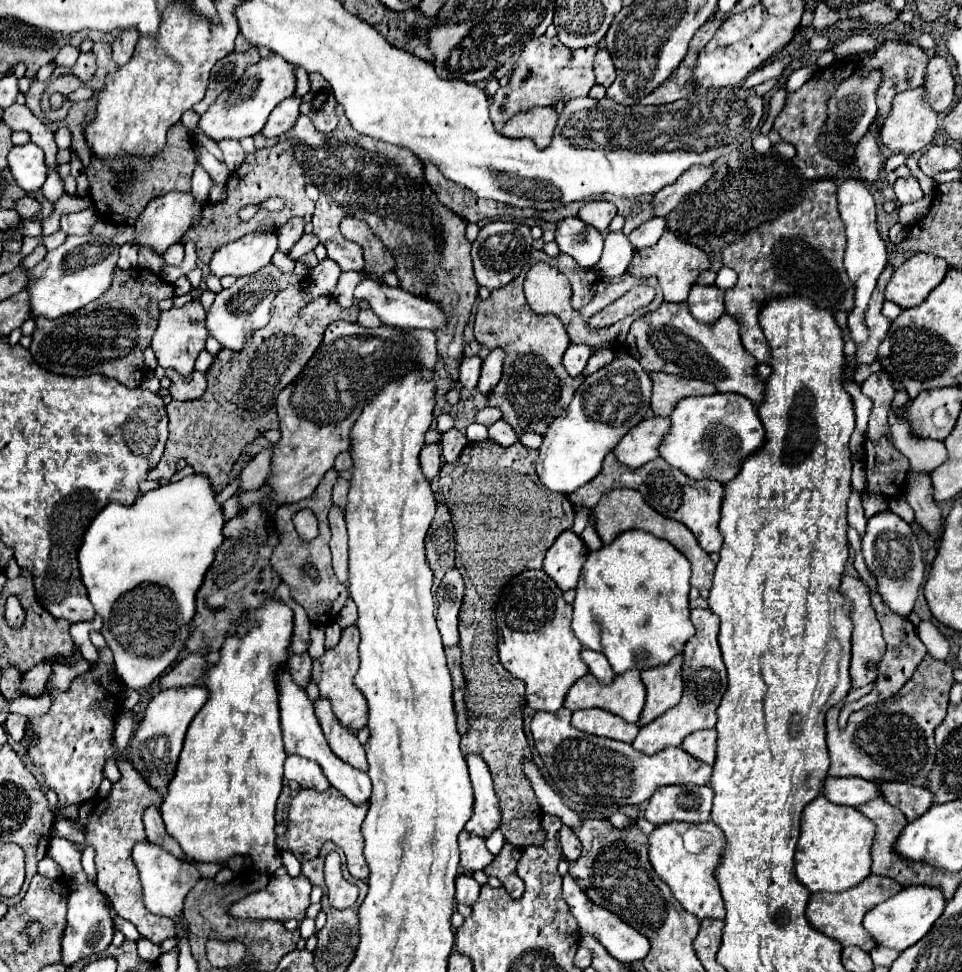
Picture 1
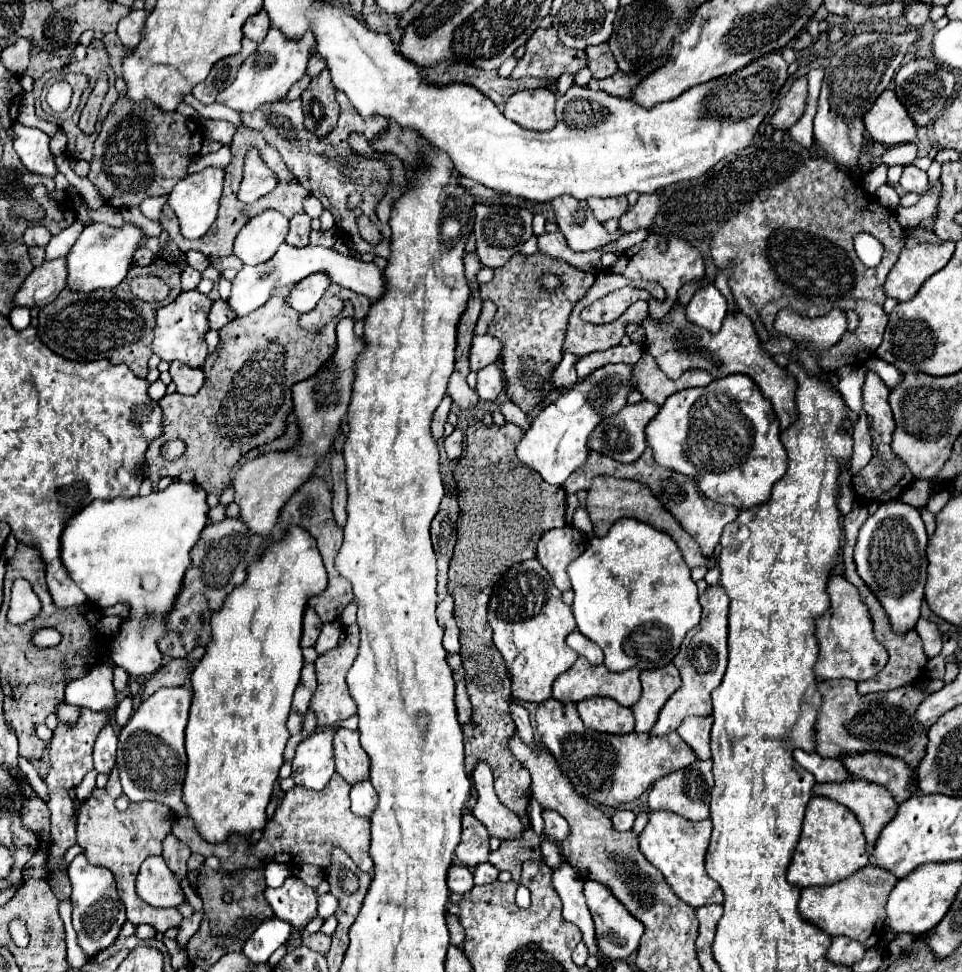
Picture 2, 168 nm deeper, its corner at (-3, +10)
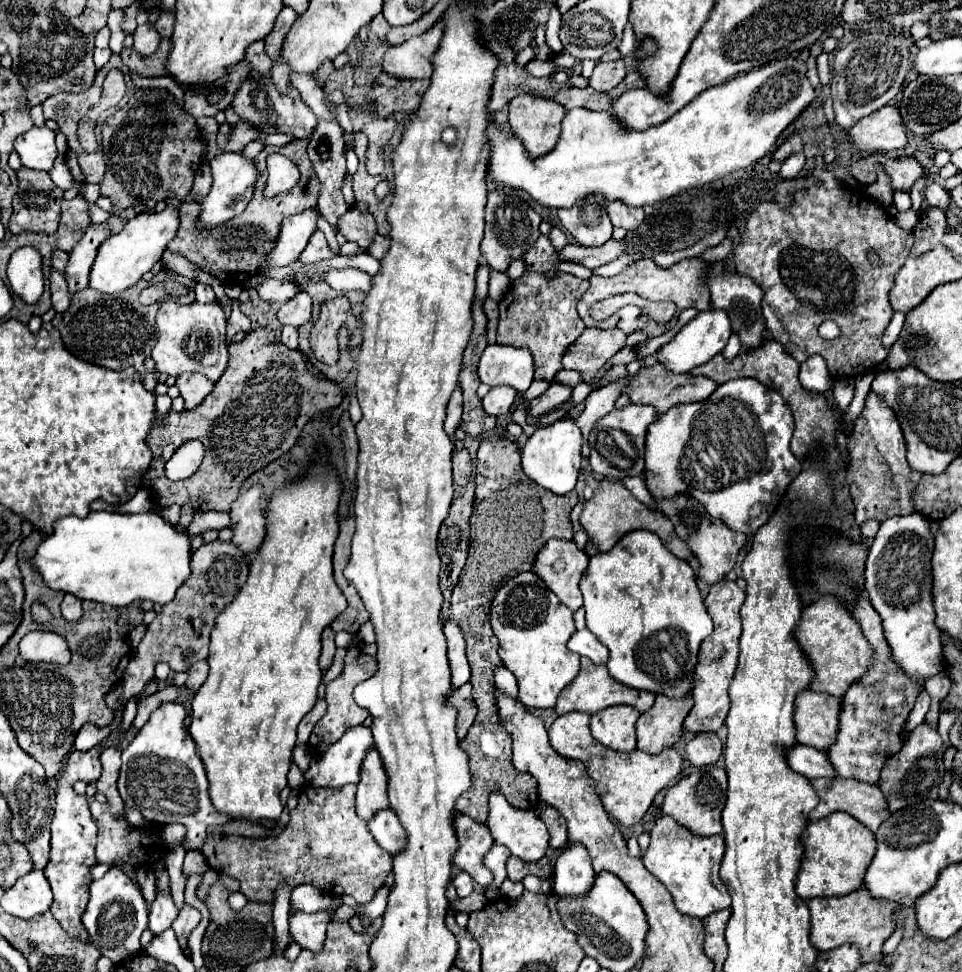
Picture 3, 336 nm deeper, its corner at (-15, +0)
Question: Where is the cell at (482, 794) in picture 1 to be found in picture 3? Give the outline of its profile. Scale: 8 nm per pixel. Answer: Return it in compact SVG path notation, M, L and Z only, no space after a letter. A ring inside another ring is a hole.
M495 790L489 794L489 818L487 818L487 826L491 830L491 836L497 844L503 844L511 850L513 856L525 860L525 862L535 862L539 860L545 850L547 850L547 842L549 842L549 834L547 828L543 824L543 820L539 820L535 816L535 812L519 812L517 808L513 808L501 790Z

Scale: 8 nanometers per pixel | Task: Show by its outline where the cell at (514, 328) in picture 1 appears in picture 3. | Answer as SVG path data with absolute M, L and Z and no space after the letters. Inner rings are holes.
M525 272L511 282L509 292L499 302L501 318L497 330L497 344L527 348L535 360L535 380L551 382L559 370L563 370L561 358L565 350L583 334L585 324L579 318L575 304L587 292L589 280L581 280L573 274L557 272L553 278L539 272Z

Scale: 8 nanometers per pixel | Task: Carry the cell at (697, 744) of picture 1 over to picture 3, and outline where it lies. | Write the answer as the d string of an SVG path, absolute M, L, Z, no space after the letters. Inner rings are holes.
M701 732L685 746L685 752L693 766L711 766L723 754L723 740L715 732Z

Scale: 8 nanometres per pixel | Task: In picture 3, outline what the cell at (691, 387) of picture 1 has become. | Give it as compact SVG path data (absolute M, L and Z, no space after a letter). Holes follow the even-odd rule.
M655 364L639 372L639 376L625 388L625 394L633 404L651 404L657 414L665 414L671 406L687 404L687 402L701 402L707 400L715 392L717 384L705 376L687 376L687 374L673 374L663 364Z

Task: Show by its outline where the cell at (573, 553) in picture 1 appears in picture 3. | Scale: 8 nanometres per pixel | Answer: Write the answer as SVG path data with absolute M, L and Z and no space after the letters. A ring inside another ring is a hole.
M549 540L537 560L535 574L559 596L559 600L573 612L583 606L579 592L579 580L589 564L589 556L571 540Z

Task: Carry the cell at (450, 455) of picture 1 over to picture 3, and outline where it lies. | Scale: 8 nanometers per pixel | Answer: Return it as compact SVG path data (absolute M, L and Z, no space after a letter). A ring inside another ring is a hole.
M467 448L453 454L453 480L459 486L465 486L473 474L473 460Z

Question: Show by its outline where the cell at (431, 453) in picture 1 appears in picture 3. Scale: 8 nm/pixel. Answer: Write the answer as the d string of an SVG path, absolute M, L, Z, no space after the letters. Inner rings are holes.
M457 386L455 392L451 394L449 406L447 406L447 418L445 418L445 432L449 436L455 434L459 422L461 422L461 414L463 414L463 398L461 398L461 388Z

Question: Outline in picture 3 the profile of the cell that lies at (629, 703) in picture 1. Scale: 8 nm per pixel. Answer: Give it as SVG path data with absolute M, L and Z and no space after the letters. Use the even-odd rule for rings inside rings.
M581 658L581 672L577 674L577 678L565 686L559 694L559 700L555 704L555 712L557 714L567 714L567 712L573 712L573 710L579 710L579 712L587 712L587 714L595 714L603 708L609 708L609 706L617 706L617 704L629 704L633 708L637 708L641 714L647 712L651 706L653 706L653 700L655 700L655 694L653 692L647 692L647 690L635 690L635 688L627 688L625 684L619 684L617 680L613 680L609 676L609 670L605 666L595 666L591 664L591 660L587 658Z

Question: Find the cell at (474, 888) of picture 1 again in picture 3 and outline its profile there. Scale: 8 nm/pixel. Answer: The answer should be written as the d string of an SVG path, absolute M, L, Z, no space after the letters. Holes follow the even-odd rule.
M459 872L455 878L453 878L453 886L457 888L457 894L459 898L465 898L473 892L473 878L467 874L467 872Z

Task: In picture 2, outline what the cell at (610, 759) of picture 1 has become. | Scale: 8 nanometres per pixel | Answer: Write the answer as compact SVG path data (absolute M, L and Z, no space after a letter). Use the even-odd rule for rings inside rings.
M553 698L537 706L535 730L539 742L551 750L551 754L555 756L561 770L569 776L575 790L587 796L589 800L611 808L633 802L657 778L681 770L697 760L693 750L679 738L677 732L665 736L655 736L651 732L631 732L625 736L599 734L585 728L573 702L559 702Z

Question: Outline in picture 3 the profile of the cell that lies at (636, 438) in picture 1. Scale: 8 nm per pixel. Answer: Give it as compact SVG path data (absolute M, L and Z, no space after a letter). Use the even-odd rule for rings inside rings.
M629 404L621 410L613 410L607 416L603 416L595 428L591 430L587 442L591 446L591 468L595 474L601 474L605 478L625 478L625 476L641 476L645 472L645 436L647 428L657 420L655 408L651 406L639 406Z

